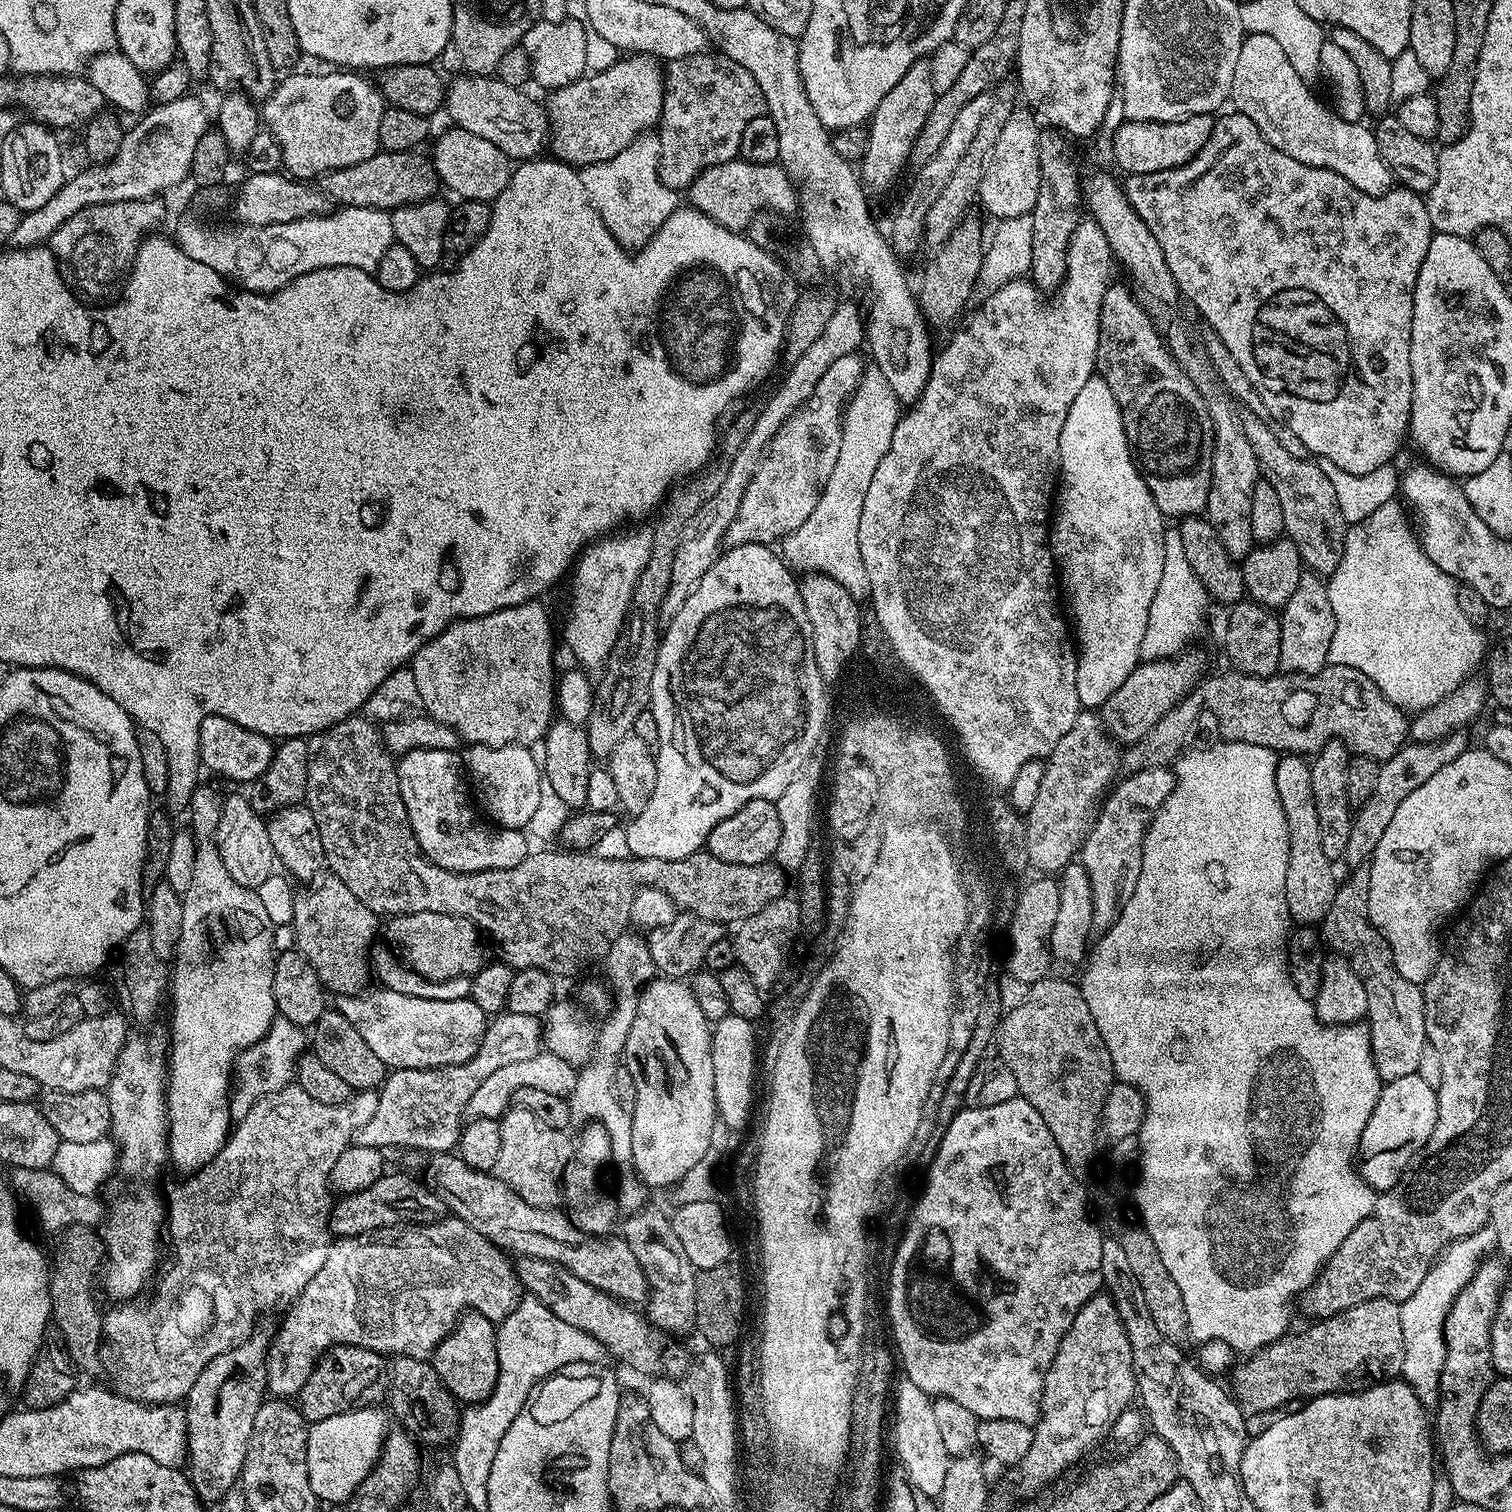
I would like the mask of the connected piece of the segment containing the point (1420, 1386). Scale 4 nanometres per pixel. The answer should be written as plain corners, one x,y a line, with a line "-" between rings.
1465,1236
1462,1240
1454,1240
1436,1258
1436,1263
1422,1278
1418,1290
1410,1294
1410,1298
1399,1301
1400,1321
1402,1322
1402,1370
1400,1376
1404,1383
1414,1390
1418,1402
1426,1410
1435,1409
1440,1397
1440,1371
1446,1360
1446,1342
1444,1341
1444,1323
1448,1317
1454,1298
1467,1286
1470,1278
1474,1278
1476,1269
1493,1251
1491,1239
1480,1240
1476,1236

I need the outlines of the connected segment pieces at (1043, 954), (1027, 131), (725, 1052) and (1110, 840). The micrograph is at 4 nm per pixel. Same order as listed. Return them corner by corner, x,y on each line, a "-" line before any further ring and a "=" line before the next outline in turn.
1040,874
1020,892
1016,900
1016,909
1012,912
1012,925
1008,928
1008,940
1012,949
1008,952
1007,975
1018,978
1028,985
1045,979
1049,975
1048,967
1053,967
1050,950
1050,934
1054,930
1054,921
1058,918
1058,894
1060,885
1051,875
=
1017,107
1010,118
1006,118
1006,127
998,137
998,146
994,146
994,154
988,159
978,201
979,207
996,216
997,221
1027,216
1036,204
1040,185
1038,142
1041,131
1037,117
1027,107
=
729,1014
712,1028
714,1094
718,1120
729,1130
744,1128
752,1112
752,1079
756,1076
756,1032
753,1021
=
1171,767
1147,768
1123,778
1125,780
1121,779
1099,805
1096,820
1078,856
1079,863
1084,865
1090,878
1090,894
1094,894
1092,927
1096,930
1111,928
1120,917
1120,907
1124,901
1134,894
1134,886
1138,886
1138,874
1142,874
1144,836
1152,825
1153,815
1166,802
1166,798
1170,798
1176,785

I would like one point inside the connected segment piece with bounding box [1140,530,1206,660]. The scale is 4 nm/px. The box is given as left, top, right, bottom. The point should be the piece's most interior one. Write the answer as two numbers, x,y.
1174,619

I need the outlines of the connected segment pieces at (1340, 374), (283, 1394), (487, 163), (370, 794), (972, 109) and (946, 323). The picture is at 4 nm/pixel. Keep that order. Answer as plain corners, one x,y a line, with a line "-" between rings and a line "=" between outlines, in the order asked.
1235,110
1225,111
1215,117
1206,146
1190,162
1170,170
1158,170
1150,174
1131,173
1122,184
1130,206
1142,218
1162,246
1166,266
1180,287
1180,296
1196,307
1196,312
1222,338
1226,350
1234,354
1238,366
1250,378
1252,385
1262,394
1268,416
1275,423
1284,424
1307,446
1316,458
1328,458
1349,474
1362,476
1378,470
1383,464
1392,464
1400,443
1408,436
1408,419
1412,413
1412,371
1410,370
1410,338
1414,322
1414,294
1418,282
1418,270
1430,250
1434,229
1430,222
1428,205
1419,192
1411,192
1403,186
1393,187
1382,196
1371,196
1346,182
1334,170
1306,166
1290,154
1282,154
1260,133
1258,126
=
441,1218
432,1224
396,1224
361,1236
337,1239
328,1247
322,1270
287,1309
288,1317
271,1337
266,1362
267,1391
276,1398
299,1397
318,1357
334,1344
362,1346
381,1354
428,1360
432,1351
456,1327
465,1312
477,1312
488,1320
505,1320
522,1299
520,1280
509,1253
496,1247
478,1230
455,1218
=
455,126
449,127
449,132
444,132
436,140
436,145
432,148
430,159
432,167
435,168
436,174
441,185
444,184
452,192
457,192
460,200
483,200
491,202
506,190
508,179
512,177
513,165
510,163
508,156
494,146
494,142
486,142
486,138
478,138
478,134
470,134
470,130
462,130
=
363,714
348,716
342,722
317,732
315,736
308,740
308,748
309,778
306,783
305,801
307,808
314,814
314,822
318,822
318,838
322,838
324,859
331,875
337,876
346,886
346,890
350,890
350,894
354,894
354,898
358,898
358,902
362,902
362,906
366,906
380,918
409,916
415,912
433,912
434,914
450,914
451,916
466,918
470,922
474,922
481,933
486,934
489,941
492,939
496,943
496,948
500,951
499,959
503,963
510,965
514,970
537,968
543,972
549,972
553,978
561,978
560,976
572,976
575,972
580,972
583,968
590,967
595,960
596,963
603,961
604,957
608,955
610,946
614,946
616,939
625,935
627,928
624,927
629,927
632,903
636,893
641,888
662,890
675,902
680,912
693,912
696,916
713,920
725,926
735,925
739,921
758,914
758,910
762,910
762,906
770,906
770,902
774,902
779,896
785,895
786,892
786,888
784,888
785,869
775,863
735,864
734,862
722,862
722,858
714,858
707,850
701,850
690,854
686,858
678,858
677,860
667,860
666,858
642,858
641,860
629,858
627,860
619,860
618,858
602,858
588,850
560,850
564,852
533,851
525,860
518,862
518,866
510,866
502,870
486,870
485,872
451,872
430,860
418,846
418,838
410,826
408,811
402,802
402,794
398,786
397,761
390,755
382,739
381,729
373,721
=
983,92
978,98
974,98
974,102
966,102
966,107
958,113
954,118
950,134
946,134
946,142
942,142
942,146
938,146
938,150
932,156
927,157
923,161
924,164
920,168
920,173
912,180
912,185
908,188
908,197
904,200
904,205
896,212
896,217
892,220
892,236
890,232
890,240
894,245
897,253
912,252
916,247
921,247
922,237
924,235
924,219
926,218
930,206
938,198
938,194
942,194
942,189
946,186
946,182
950,182
950,177
954,175
954,170
958,167
958,162
962,162
962,154
966,154
966,150
970,150
970,142
974,142
974,136
978,134
978,126
982,120
986,118
986,114
990,114
990,106
992,105
994,96
992,92
=
969,218
967,220
964,220
961,224
959,224
958,227
954,230
954,234
950,234
950,238
946,241
944,245
941,246
940,249
937,249
935,251
935,254
933,256
936,256
933,258
932,261
928,264
928,269
924,272
924,277
920,280
920,292
918,288
918,299
920,302
920,310
924,314
925,321
929,327
929,329
937,330
936,328
948,328
951,326
952,323
955,322
956,319
960,316
960,311
963,310
964,307
968,304
968,299
972,296
972,291
975,290
976,284
978,288
978,281
980,280
980,271
982,270
982,266
984,265
984,254
986,251
986,232
984,236
984,228
982,225
979,224
978,221
975,220
975,218

